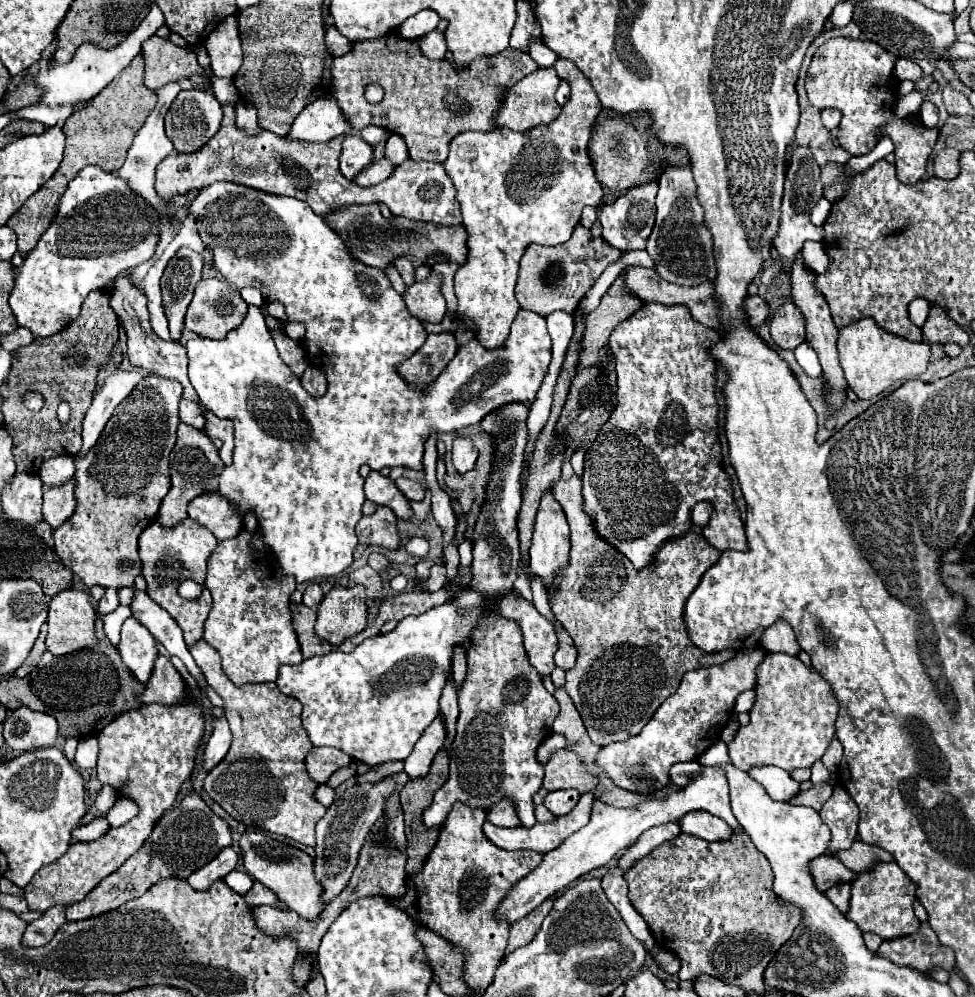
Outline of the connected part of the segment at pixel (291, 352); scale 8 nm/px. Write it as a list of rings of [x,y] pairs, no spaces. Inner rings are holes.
[[[266,302],[260,306],[260,310],[262,310],[264,318],[266,318],[266,326],[268,326],[268,330],[270,330],[272,338],[274,338],[274,342],[276,342],[276,348],[278,348],[278,352],[280,352],[280,358],[292,368],[292,372],[294,372],[296,376],[302,376],[302,372],[304,372],[306,366],[308,366],[306,350],[304,350],[298,342],[294,342],[294,340],[288,338],[286,334],[282,334],[280,322],[268,314]]]

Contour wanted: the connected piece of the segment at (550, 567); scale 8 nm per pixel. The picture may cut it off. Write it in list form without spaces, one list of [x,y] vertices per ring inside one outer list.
[[[546,492],[542,496],[538,512],[536,512],[536,524],[534,524],[532,546],[530,546],[530,570],[532,570],[532,574],[536,574],[544,580],[544,586],[548,590],[552,588],[556,570],[560,570],[568,564],[568,552],[570,552],[570,532],[568,532],[566,514],[564,514],[562,506],[558,504],[558,500],[554,500],[554,494]]]

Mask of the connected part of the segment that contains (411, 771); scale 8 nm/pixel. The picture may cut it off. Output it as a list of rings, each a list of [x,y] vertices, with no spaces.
[[[436,718],[426,732],[420,736],[420,740],[416,742],[412,754],[404,760],[404,770],[408,774],[408,778],[424,778],[430,770],[430,764],[436,756],[436,752],[442,748],[446,740],[446,728],[442,718]]]

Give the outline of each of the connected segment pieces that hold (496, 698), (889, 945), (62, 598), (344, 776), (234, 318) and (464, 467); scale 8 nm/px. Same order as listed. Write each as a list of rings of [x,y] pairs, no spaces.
[[[492,612],[480,618],[480,628],[472,634],[472,646],[468,650],[468,676],[458,692],[458,704],[460,716],[456,738],[450,750],[450,776],[434,794],[432,806],[424,812],[424,824],[428,828],[442,826],[454,802],[490,808],[498,800],[510,798],[516,804],[522,826],[530,828],[536,822],[532,796],[538,792],[544,778],[544,768],[536,762],[536,748],[542,744],[542,740],[546,740],[546,736],[552,734],[552,724],[558,716],[558,702],[552,694],[548,694],[538,672],[530,666],[522,646],[522,632],[514,620],[498,618]]]
[[[922,922],[918,932],[910,936],[884,940],[878,948],[878,954],[892,960],[894,964],[914,966],[924,974],[928,974],[934,966],[944,970],[954,968],[954,950],[940,944],[928,922]]]
[[[68,588],[68,590],[58,592],[52,598],[50,608],[48,608],[46,648],[54,656],[64,656],[64,654],[72,654],[76,650],[94,646],[98,642],[94,636],[94,620],[96,620],[96,612],[92,608],[92,596],[88,592],[76,590],[76,588]]]
[[[340,768],[340,770],[336,770],[332,776],[330,776],[330,780],[328,780],[328,786],[332,786],[332,788],[336,788],[336,786],[340,786],[342,782],[346,782],[348,778],[352,778],[356,772],[352,770],[352,768]]]
[[[224,278],[200,280],[200,284],[196,286],[196,292],[194,292],[194,298],[188,306],[186,330],[192,330],[192,332],[196,332],[198,336],[204,336],[204,338],[220,340],[230,330],[234,330],[234,326],[240,324],[240,320],[246,316],[246,312],[248,312],[246,302],[238,294],[238,290],[232,288]]]
[[[456,438],[454,444],[452,444],[452,462],[454,462],[454,468],[464,474],[464,472],[470,472],[476,464],[476,458],[478,458],[478,450],[476,446],[472,444],[470,438]]]

